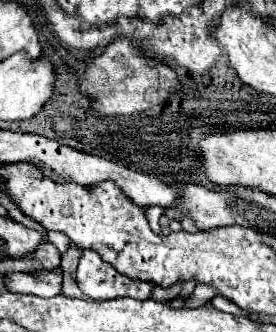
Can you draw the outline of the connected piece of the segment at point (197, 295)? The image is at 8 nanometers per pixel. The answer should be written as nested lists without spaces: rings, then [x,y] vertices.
[[[196,286],[194,292],[192,292],[192,296],[186,298],[186,304],[184,306],[186,308],[198,308],[198,306],[206,304],[208,300],[212,300],[216,294],[218,292],[214,288],[210,288],[210,286]]]

